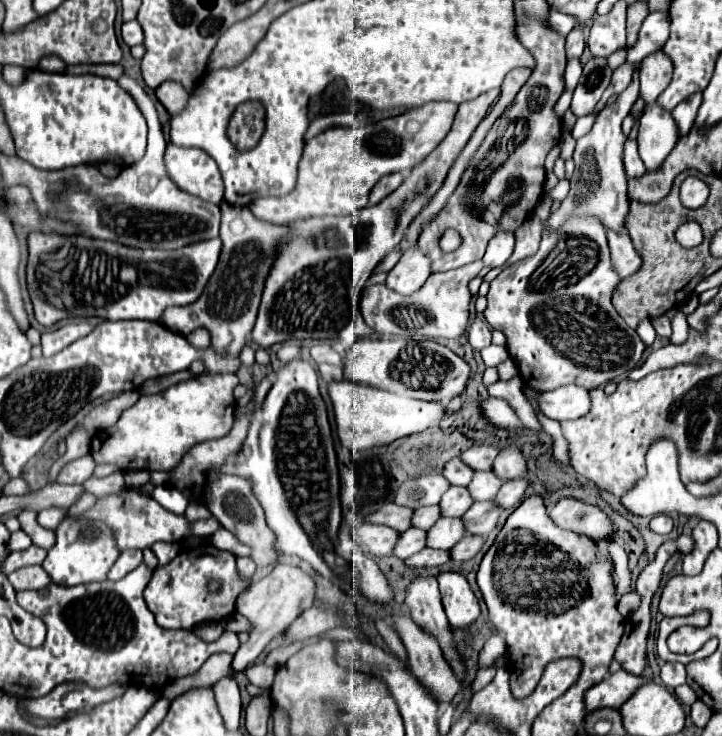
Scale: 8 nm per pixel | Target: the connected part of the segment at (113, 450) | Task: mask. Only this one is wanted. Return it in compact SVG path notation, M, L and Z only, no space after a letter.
M207 374L169 386L151 396L141 396L127 408L117 424L97 432L91 440L91 454L97 464L119 464L127 470L175 470L183 456L201 442L225 436L235 418L233 390L239 384L235 374Z

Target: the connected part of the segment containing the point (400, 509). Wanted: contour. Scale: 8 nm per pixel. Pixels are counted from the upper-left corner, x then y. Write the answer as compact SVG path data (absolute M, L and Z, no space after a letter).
M385 504L381 510L377 510L375 514L367 516L365 522L371 524L385 524L391 526L395 530L405 532L407 528L411 528L411 518L413 518L413 508L407 506L397 506L397 504Z

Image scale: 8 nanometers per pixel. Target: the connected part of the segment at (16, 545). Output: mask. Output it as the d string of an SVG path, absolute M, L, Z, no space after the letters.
M22 530L11 534L10 539L15 539L7 545L9 552L25 550L32 545L31 538Z

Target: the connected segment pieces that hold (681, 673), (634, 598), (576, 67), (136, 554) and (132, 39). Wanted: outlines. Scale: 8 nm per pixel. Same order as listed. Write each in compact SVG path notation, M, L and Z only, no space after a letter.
M665 664L661 668L661 680L667 688L677 688L687 682L687 672L683 664Z
M629 592L629 594L625 594L625 596L619 600L617 610L621 612L621 616L627 616L629 612L635 612L635 610L639 608L639 602L641 602L639 594L637 594L637 592Z
M579 60L567 62L567 68L565 68L565 90L575 90L577 82L579 82L579 76L581 76Z
M125 550L125 552L121 552L121 556L113 564L113 568L109 570L107 580L121 580L131 570L135 570L135 566L139 566L141 562L143 562L143 552L141 550Z
M137 20L125 22L123 28L121 28L121 36L123 36L123 40L125 40L127 46L135 46L135 44L143 42L143 30L141 30L141 26L139 26Z

